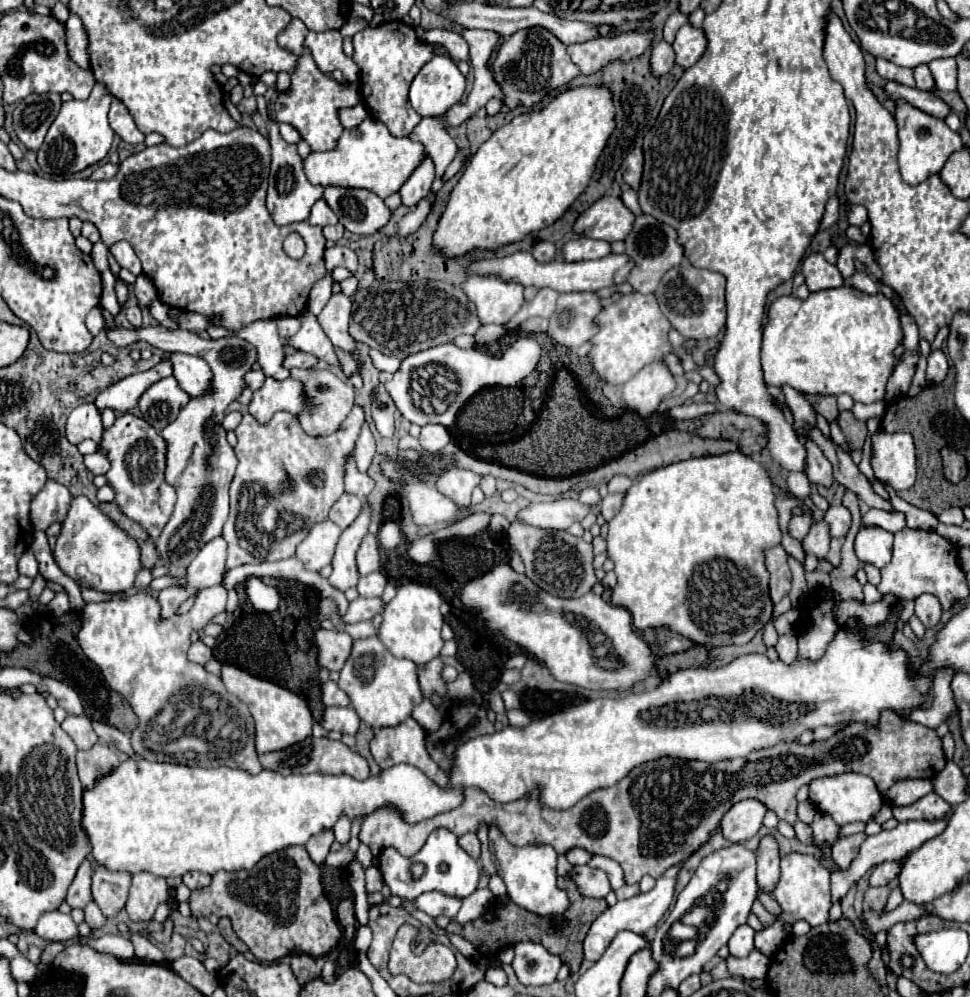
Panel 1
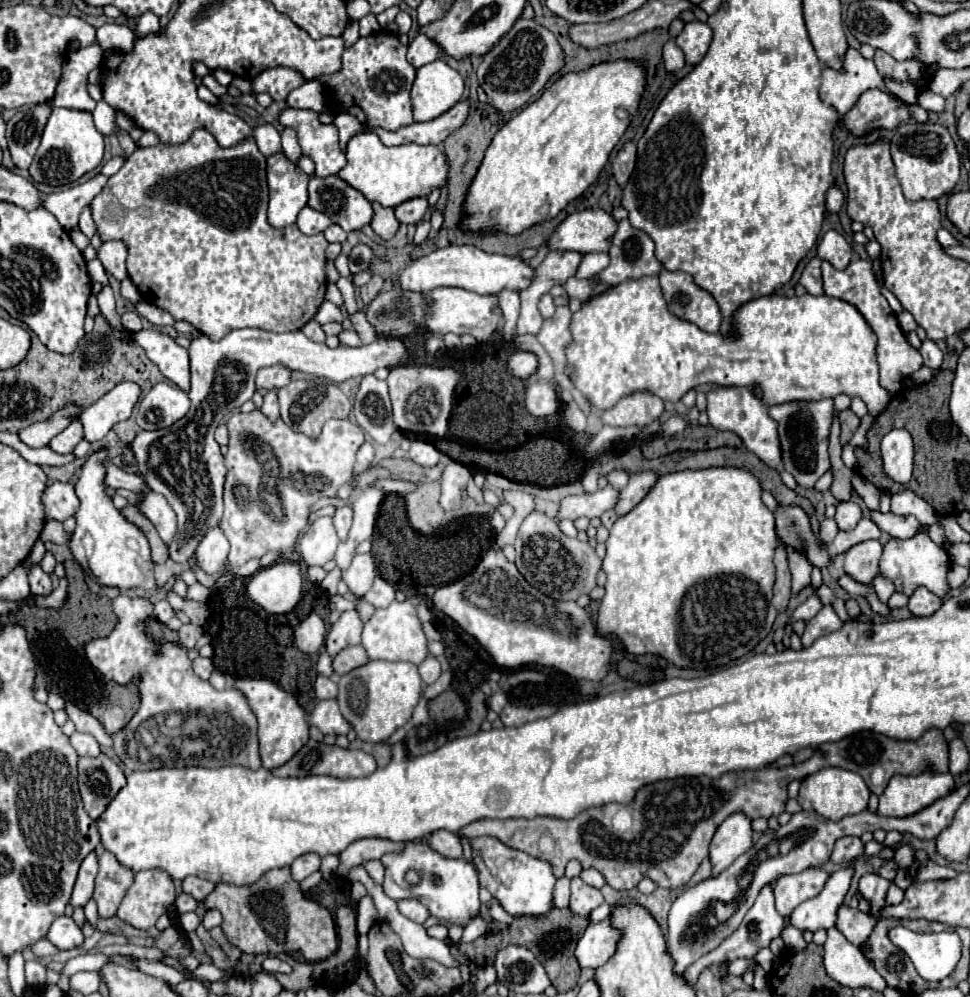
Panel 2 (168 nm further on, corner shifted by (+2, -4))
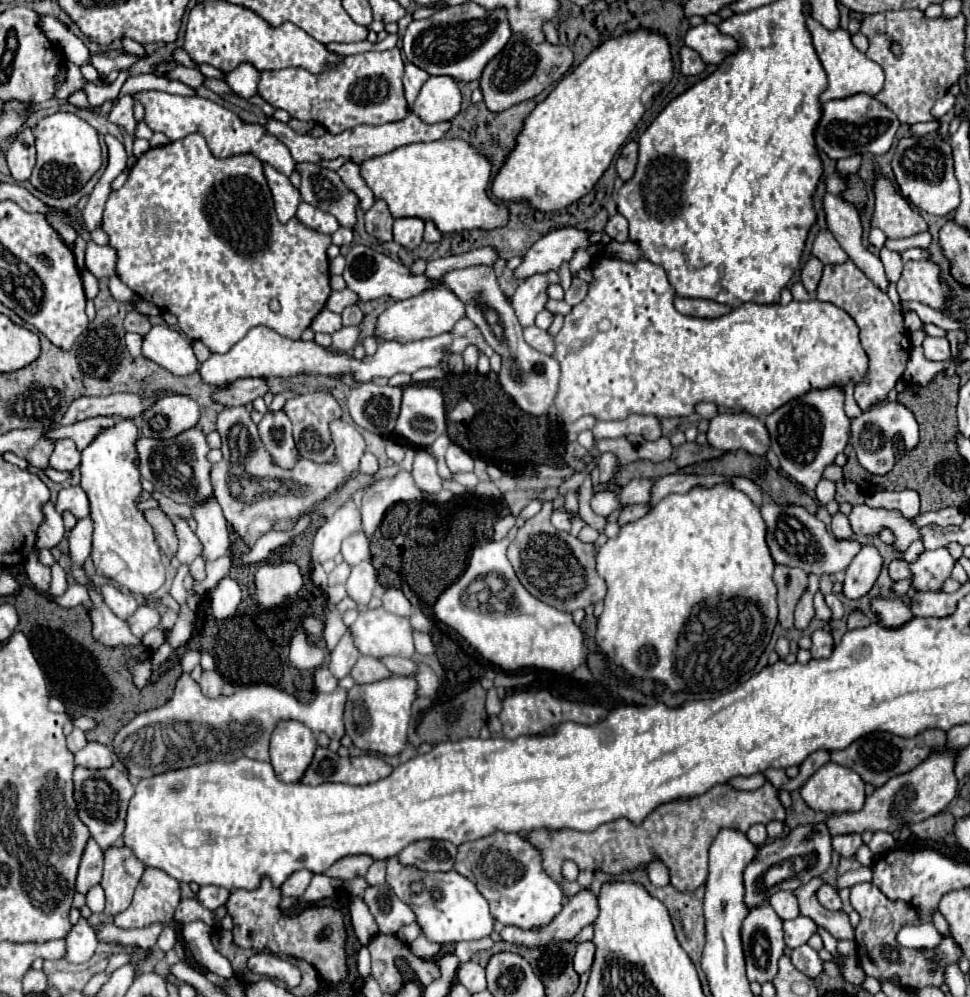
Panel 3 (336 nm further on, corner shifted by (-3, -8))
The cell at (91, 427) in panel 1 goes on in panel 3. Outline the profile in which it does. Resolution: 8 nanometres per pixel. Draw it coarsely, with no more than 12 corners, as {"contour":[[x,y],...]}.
{"contour":[[60,439],[50,457],[58,471],[80,465],[80,451],[74,441]]}

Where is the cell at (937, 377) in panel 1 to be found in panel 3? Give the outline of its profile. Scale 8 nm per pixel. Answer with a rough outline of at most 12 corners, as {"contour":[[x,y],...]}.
{"contour":[[926,337],[926,359],[950,359],[950,343],[944,337]]}

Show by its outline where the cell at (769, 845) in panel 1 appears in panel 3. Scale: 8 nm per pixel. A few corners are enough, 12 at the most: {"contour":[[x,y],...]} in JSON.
{"contour":[[768,903],[742,921],[750,981],[772,981],[786,947],[782,919]]}

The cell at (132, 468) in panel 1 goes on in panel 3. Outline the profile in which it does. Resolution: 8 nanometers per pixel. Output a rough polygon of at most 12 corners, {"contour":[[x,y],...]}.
{"contour":[[184,519],[174,521],[178,561],[192,563],[202,545]]}

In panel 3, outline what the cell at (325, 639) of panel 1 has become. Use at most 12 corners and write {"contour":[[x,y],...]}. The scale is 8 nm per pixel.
{"contour":[[360,657],[350,671],[356,683],[374,683],[392,673],[374,657]]}

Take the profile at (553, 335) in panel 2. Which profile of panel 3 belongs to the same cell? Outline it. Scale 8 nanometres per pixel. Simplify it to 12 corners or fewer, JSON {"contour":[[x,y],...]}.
{"contour":[[526,327],[524,339],[546,355],[554,353],[554,337],[544,329]]}

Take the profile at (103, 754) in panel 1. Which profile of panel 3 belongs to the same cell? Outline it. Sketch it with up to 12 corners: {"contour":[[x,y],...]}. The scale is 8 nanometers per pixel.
{"contour":[[76,767],[74,799],[92,839],[122,837],[134,785],[116,767]]}

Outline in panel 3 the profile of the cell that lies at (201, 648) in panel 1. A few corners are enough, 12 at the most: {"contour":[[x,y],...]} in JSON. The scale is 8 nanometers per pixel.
{"contour":[[204,671],[200,687],[206,697],[218,697],[224,679],[218,671]]}

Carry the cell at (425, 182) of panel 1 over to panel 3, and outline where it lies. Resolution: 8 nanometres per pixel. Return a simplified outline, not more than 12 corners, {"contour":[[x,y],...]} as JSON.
{"contour":[[420,217],[394,221],[394,241],[416,249],[422,243]]}

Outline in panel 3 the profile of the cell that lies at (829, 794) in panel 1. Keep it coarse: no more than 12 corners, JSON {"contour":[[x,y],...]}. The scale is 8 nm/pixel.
{"contour":[[832,761],[800,789],[810,809],[858,811],[866,799],[858,773]]}

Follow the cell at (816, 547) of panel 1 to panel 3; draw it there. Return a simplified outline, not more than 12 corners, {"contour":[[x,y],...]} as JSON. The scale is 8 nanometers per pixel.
{"contour":[[842,513],[832,517],[832,533],[836,539],[852,537],[848,517]]}

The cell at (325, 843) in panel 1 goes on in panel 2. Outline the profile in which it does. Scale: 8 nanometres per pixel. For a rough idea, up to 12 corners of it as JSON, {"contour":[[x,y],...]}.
{"contour":[[315,853],[297,857],[291,877],[301,883],[319,869],[321,857]]}

